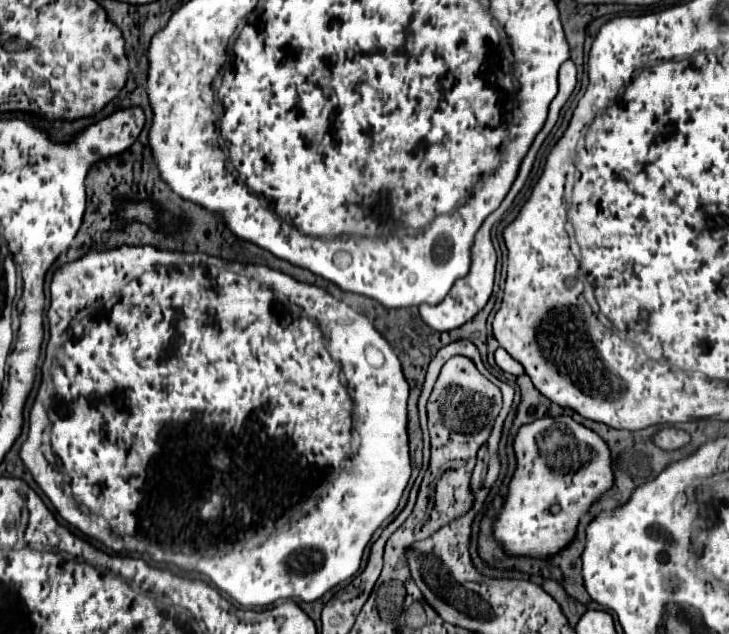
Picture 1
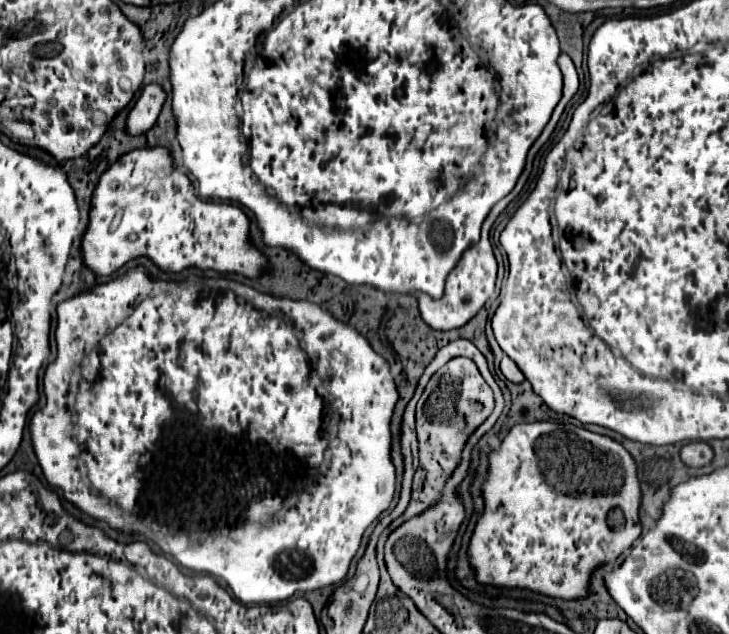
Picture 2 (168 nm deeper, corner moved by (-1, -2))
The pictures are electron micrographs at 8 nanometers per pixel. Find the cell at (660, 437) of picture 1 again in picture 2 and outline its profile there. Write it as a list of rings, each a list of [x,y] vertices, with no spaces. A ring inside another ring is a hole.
[[[697,441],[697,443],[685,445],[681,449],[681,457],[683,457],[683,463],[689,467],[705,467],[713,459],[713,449],[707,443]]]

